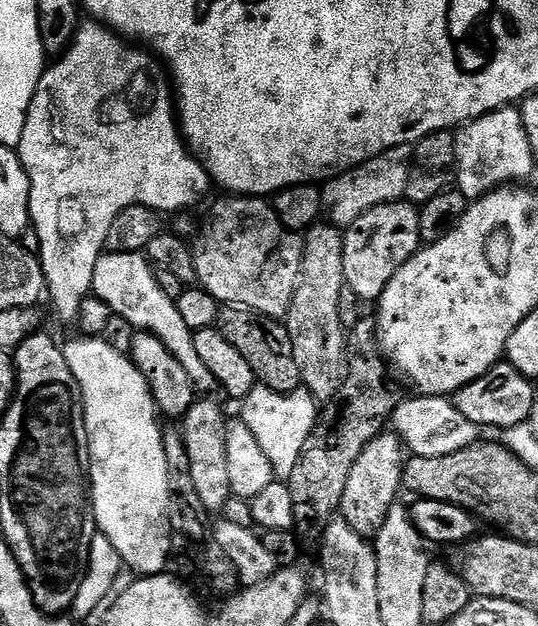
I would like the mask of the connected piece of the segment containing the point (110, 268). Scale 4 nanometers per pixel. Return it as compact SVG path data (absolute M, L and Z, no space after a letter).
M110 253L101 254L93 276L92 296L103 299L115 317L127 319L134 329L154 333L156 337L183 363L187 375L193 380L194 390L209 395L212 389L218 388L217 380L208 370L207 363L199 357L195 349L194 330L187 327L187 319L183 319L181 306L174 298L169 297L159 287L154 266L141 253Z

